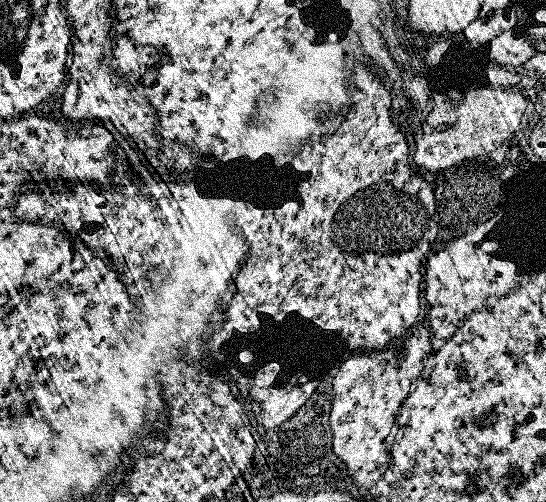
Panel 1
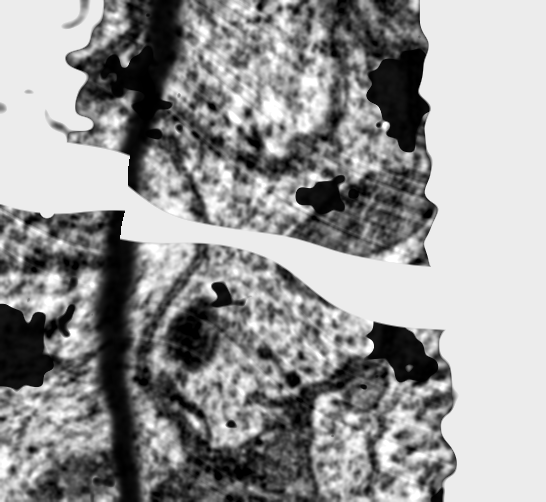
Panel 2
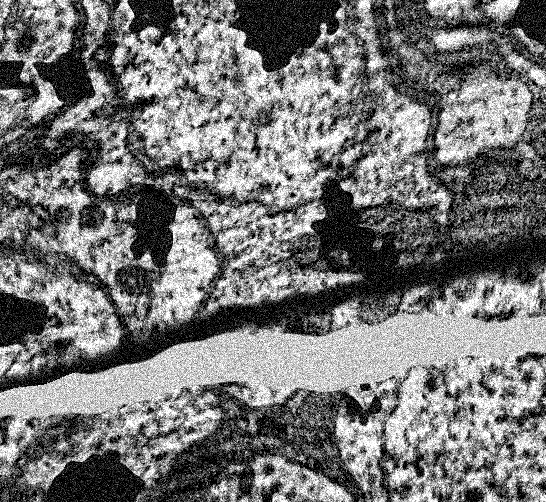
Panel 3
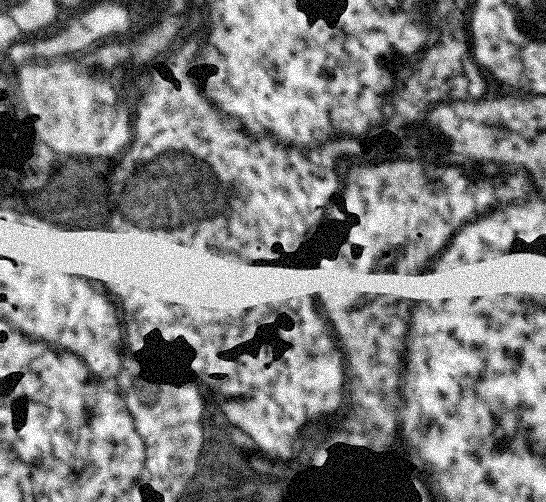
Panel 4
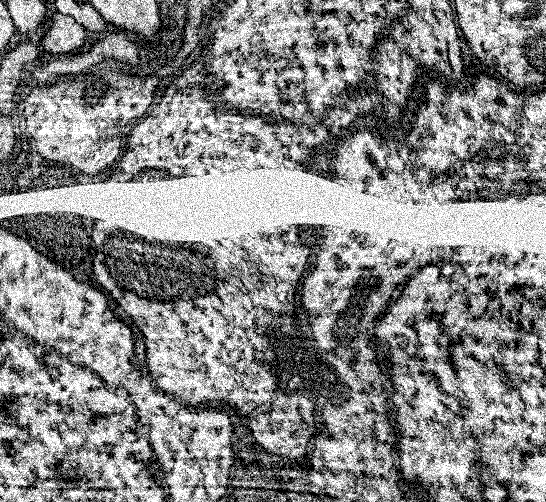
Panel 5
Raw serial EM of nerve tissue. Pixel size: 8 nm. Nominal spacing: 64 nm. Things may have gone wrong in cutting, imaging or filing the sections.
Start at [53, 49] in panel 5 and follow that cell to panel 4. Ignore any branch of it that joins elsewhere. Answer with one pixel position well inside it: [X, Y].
[39, 12]

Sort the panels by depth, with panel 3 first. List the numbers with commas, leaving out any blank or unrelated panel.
3, 2, 4, 1, 5

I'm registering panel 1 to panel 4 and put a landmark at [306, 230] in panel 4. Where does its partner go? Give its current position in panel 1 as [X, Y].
[246, 242]

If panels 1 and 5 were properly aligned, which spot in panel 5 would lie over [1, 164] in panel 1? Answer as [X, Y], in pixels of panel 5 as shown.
[540, 145]

